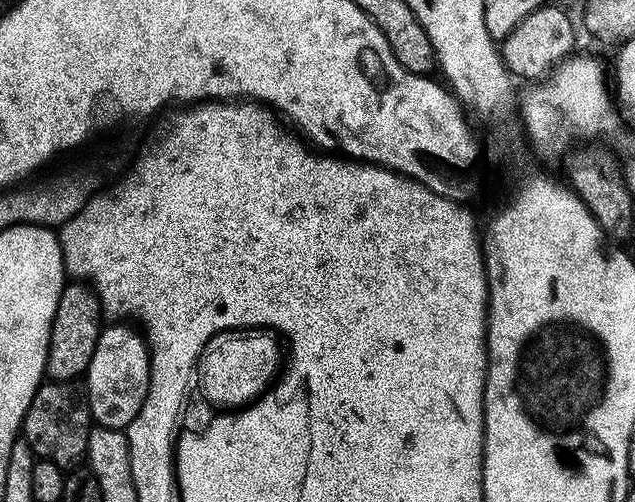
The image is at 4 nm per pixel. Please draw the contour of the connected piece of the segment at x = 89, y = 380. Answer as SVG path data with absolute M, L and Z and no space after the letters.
M113 322L102 327L99 342L95 342L95 354L91 354L91 366L85 371L83 387L89 397L89 413L93 416L94 425L103 428L126 429L129 423L139 414L143 402L149 393L149 346L144 335L136 327L125 322Z

